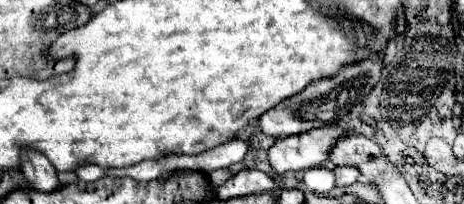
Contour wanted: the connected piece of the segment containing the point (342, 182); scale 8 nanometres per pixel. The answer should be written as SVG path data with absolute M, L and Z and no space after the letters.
M337 167L335 179L337 179L337 187L345 187L345 185L351 185L359 179L359 171L351 169L351 167Z

